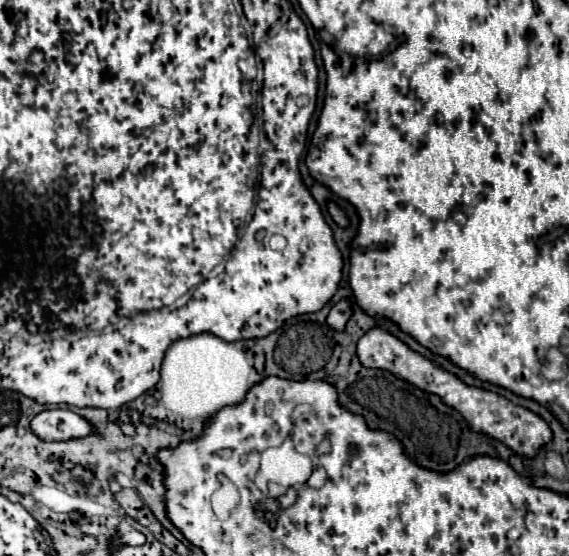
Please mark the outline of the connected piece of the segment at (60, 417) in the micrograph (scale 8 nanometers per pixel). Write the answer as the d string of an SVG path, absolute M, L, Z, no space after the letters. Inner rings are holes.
M66 408L44 410L36 414L30 422L30 430L46 442L68 442L96 434L96 426Z

